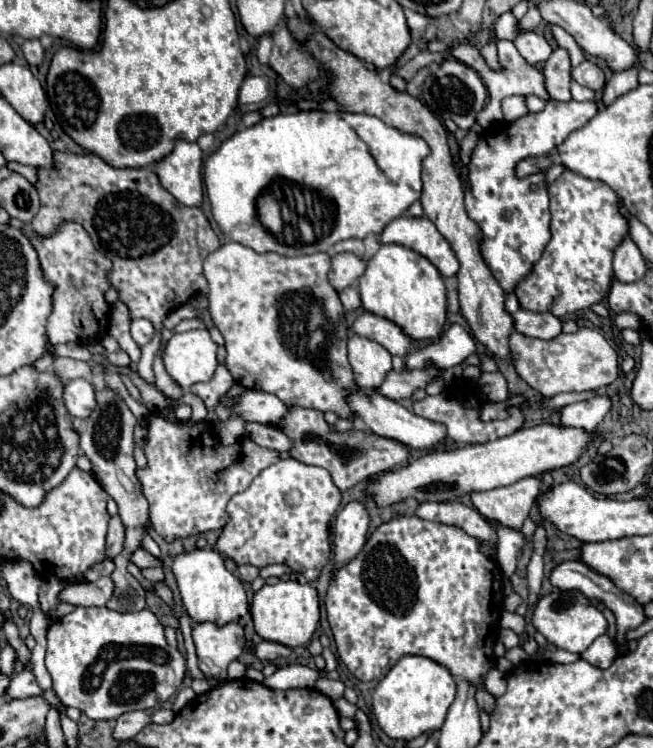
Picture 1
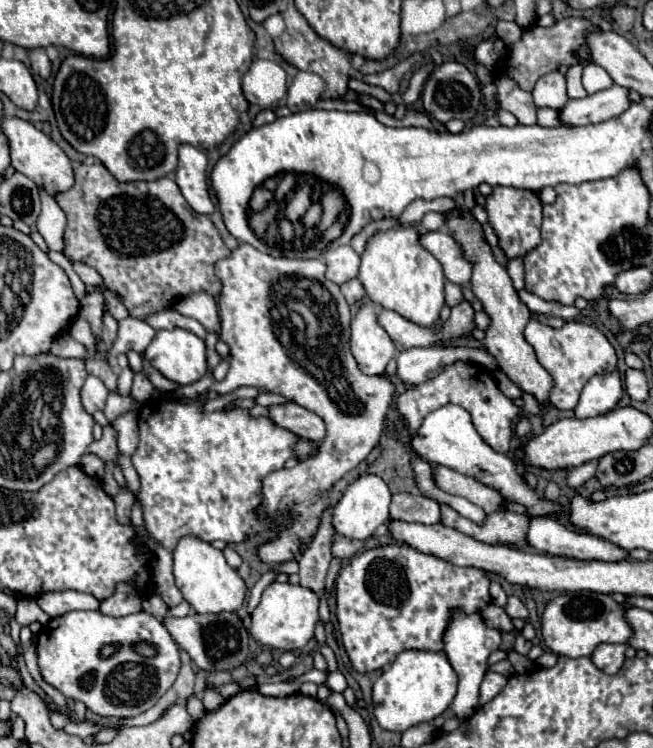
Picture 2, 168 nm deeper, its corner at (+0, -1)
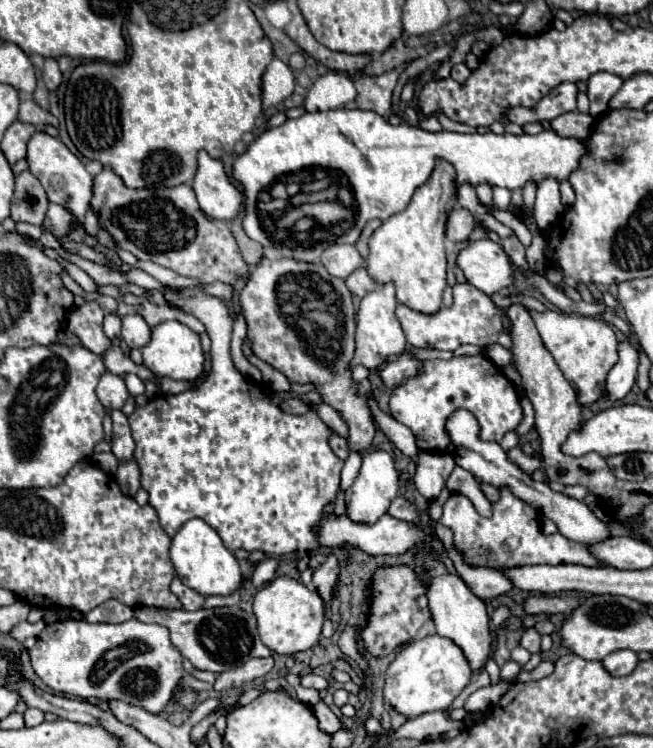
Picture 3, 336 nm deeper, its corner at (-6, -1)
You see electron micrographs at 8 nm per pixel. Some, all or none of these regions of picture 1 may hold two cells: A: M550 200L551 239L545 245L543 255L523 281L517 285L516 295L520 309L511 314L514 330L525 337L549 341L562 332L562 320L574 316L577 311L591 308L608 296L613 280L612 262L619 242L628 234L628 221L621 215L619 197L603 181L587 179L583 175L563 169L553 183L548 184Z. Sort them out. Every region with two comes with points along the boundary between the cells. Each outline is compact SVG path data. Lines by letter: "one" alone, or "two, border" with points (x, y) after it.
A: two, border (520, 308), (526, 308), (533, 312), (548, 311), (562, 319)

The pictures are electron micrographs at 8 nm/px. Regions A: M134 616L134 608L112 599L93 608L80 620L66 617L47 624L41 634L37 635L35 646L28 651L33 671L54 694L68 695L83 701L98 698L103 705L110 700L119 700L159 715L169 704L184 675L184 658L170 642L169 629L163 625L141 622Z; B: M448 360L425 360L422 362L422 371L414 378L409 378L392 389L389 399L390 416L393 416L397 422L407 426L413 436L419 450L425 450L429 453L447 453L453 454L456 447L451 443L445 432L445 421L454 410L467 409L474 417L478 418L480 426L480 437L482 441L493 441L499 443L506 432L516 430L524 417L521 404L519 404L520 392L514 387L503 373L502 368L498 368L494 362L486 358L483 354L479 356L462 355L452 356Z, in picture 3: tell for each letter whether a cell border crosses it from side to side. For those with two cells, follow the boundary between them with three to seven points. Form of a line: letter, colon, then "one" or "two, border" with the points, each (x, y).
A: two, border (133, 618), (131, 617), (116, 623), (105, 621), (91, 622), (83, 619)
B: one

